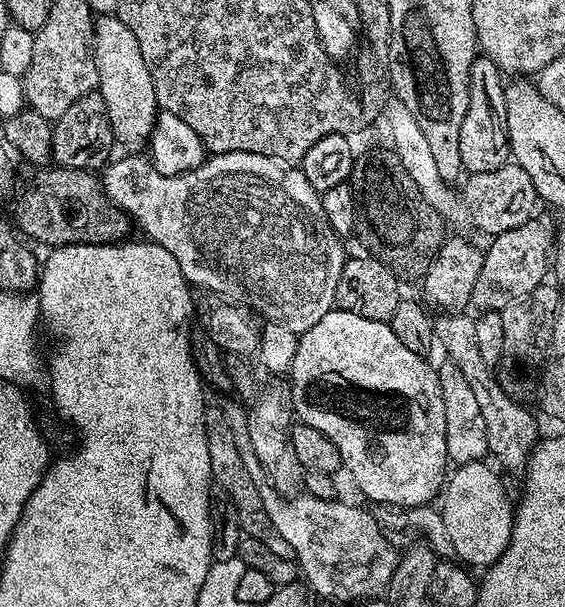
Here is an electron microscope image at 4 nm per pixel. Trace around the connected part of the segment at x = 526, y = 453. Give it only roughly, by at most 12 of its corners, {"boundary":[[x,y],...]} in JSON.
{"boundary":[[475,318],[434,319],[438,345],[465,375],[490,457],[526,471],[540,441],[528,407],[501,388]]}

